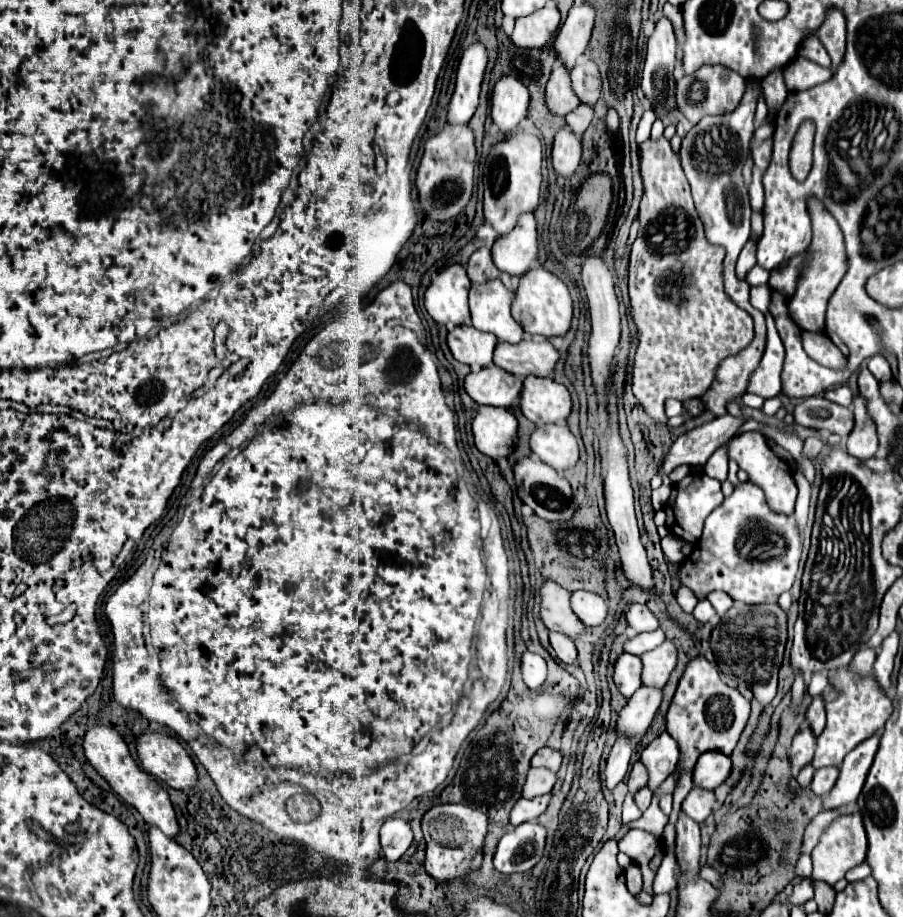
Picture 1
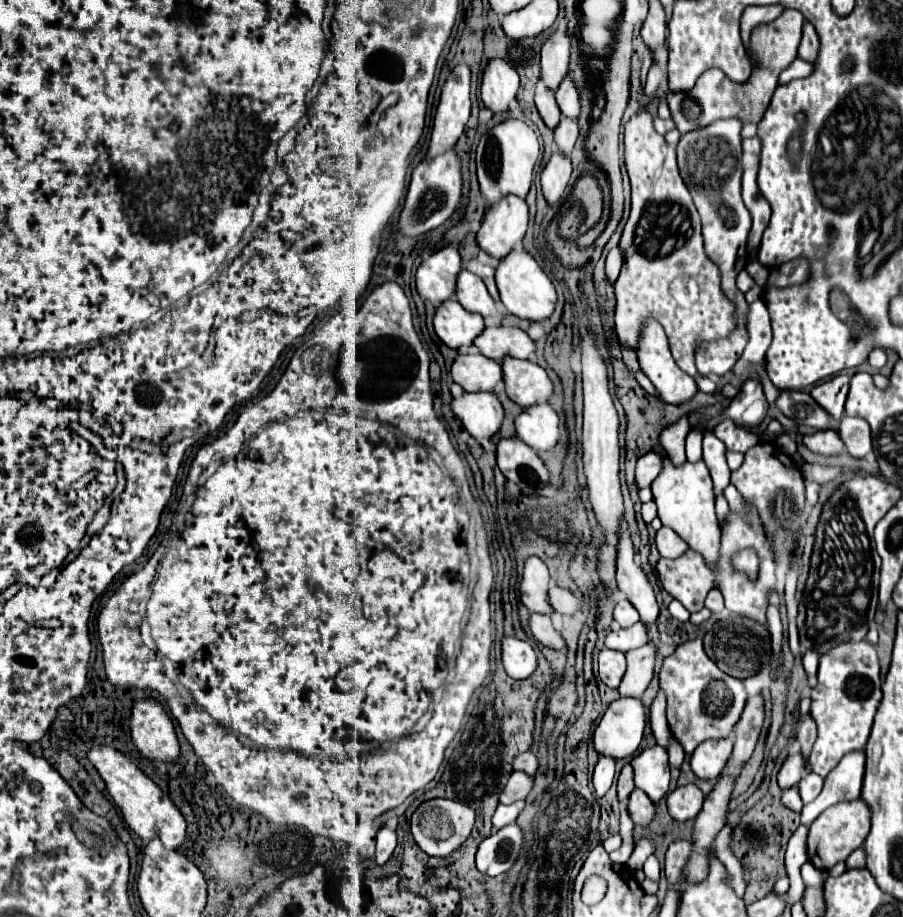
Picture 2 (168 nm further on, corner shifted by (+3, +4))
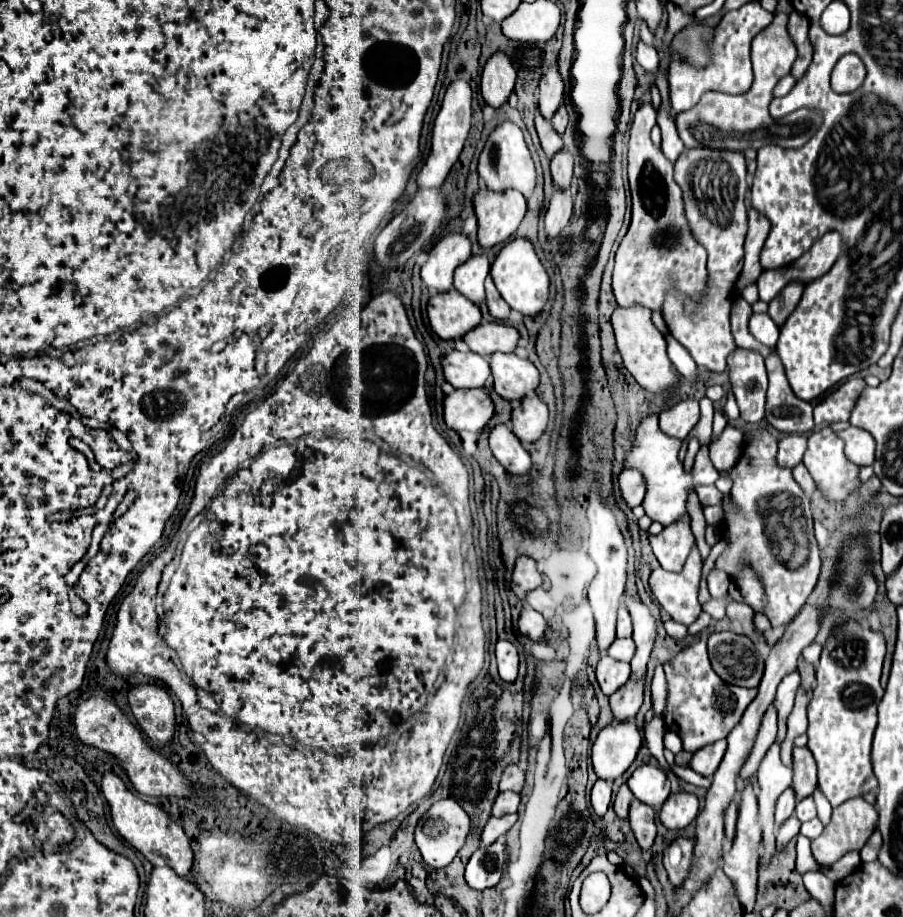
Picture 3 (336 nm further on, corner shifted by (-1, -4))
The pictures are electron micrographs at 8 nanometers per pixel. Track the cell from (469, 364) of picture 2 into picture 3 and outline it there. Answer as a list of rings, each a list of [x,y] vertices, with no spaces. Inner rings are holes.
[[[457,352],[441,358],[445,380],[455,388],[485,388],[491,382],[489,360],[475,352]]]

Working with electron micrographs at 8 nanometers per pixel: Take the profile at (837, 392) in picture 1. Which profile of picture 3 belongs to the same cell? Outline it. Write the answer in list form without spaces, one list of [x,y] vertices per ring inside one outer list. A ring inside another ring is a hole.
[[[851,376],[837,390],[833,390],[827,398],[823,398],[815,406],[815,422],[831,424],[831,422],[847,422],[849,414],[855,406],[857,396],[865,388],[865,380],[861,376]]]

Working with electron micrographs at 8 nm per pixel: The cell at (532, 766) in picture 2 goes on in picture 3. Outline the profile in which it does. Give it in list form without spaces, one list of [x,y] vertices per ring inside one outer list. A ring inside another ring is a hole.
[[[509,764],[503,772],[503,778],[501,778],[501,784],[499,784],[499,790],[505,792],[505,790],[515,790],[515,792],[521,792],[525,786],[525,770],[517,764]]]

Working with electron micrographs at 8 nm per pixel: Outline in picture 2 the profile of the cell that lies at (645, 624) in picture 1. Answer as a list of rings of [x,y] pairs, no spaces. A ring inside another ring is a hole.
[[[621,598],[615,606],[615,612],[613,612],[613,618],[615,622],[621,626],[621,628],[629,628],[633,626],[635,622],[639,622],[639,614],[633,610],[633,604],[625,598]]]

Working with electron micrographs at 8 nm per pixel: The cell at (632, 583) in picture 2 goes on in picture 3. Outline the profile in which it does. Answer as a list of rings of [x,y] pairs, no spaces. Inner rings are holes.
[[[623,596],[623,604],[627,606],[631,618],[633,618],[633,640],[637,644],[637,652],[631,660],[631,678],[639,678],[639,674],[645,674],[647,660],[651,654],[651,648],[655,644],[657,626],[651,610],[641,602],[639,596]]]

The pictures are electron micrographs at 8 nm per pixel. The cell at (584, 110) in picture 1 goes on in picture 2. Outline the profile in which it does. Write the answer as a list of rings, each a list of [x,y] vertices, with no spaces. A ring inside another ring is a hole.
[[[573,118],[573,120],[563,120],[557,128],[555,128],[555,136],[553,136],[553,140],[555,140],[555,144],[557,144],[557,150],[561,152],[561,154],[571,154],[571,150],[573,150],[573,146],[575,146],[575,140],[577,140],[577,136],[579,136],[579,126],[577,126],[577,120]]]

